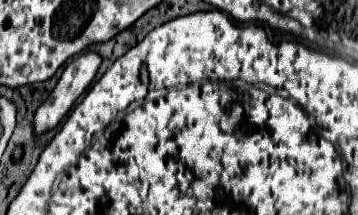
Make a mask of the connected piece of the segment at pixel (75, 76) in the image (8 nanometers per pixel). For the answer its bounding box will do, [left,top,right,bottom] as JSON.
[32,53,102,137]

